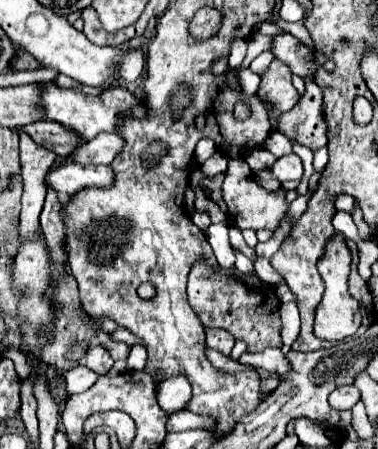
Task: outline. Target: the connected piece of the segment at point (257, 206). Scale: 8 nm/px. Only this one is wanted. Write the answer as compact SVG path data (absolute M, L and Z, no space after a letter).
M231 158L225 180L221 184L221 196L223 202L229 208L229 216L233 226L245 230L259 230L259 228L269 228L269 230L277 230L281 220L287 216L287 202L285 202L285 192L277 190L277 192L267 192L265 188L261 188L251 174L251 168L247 166L247 162L243 158Z

